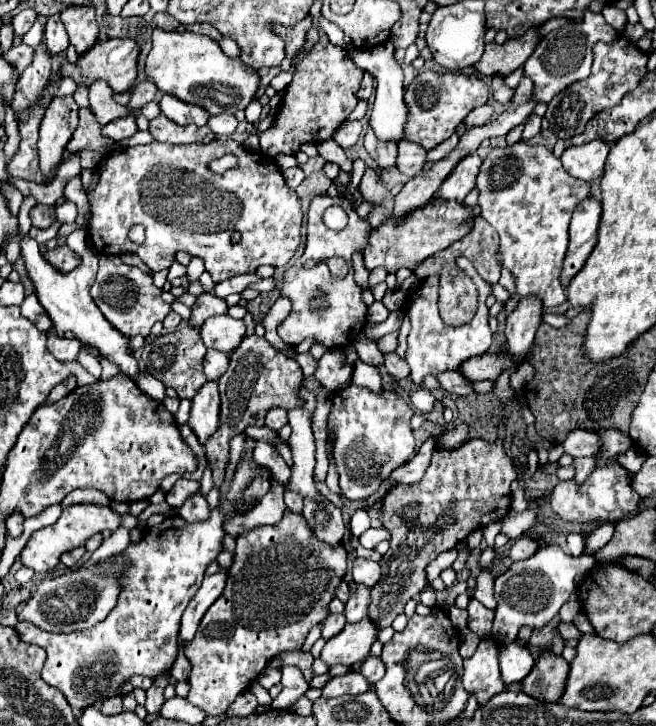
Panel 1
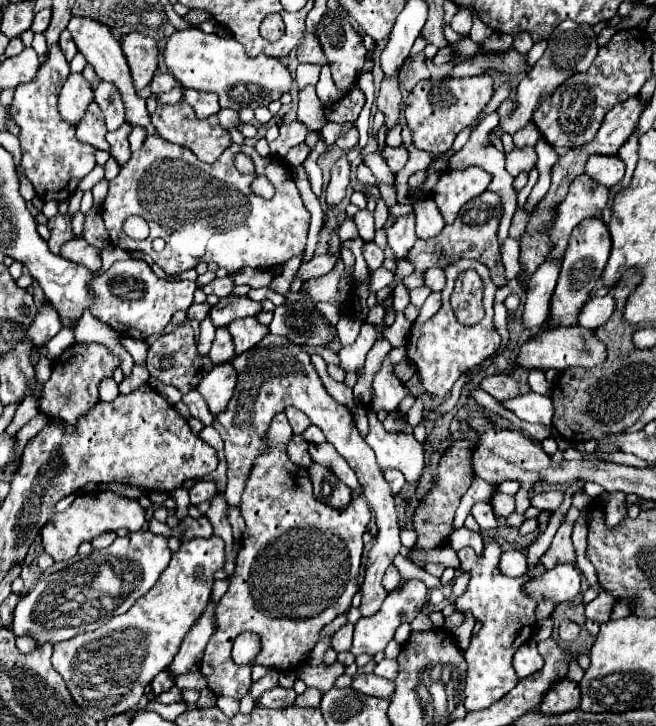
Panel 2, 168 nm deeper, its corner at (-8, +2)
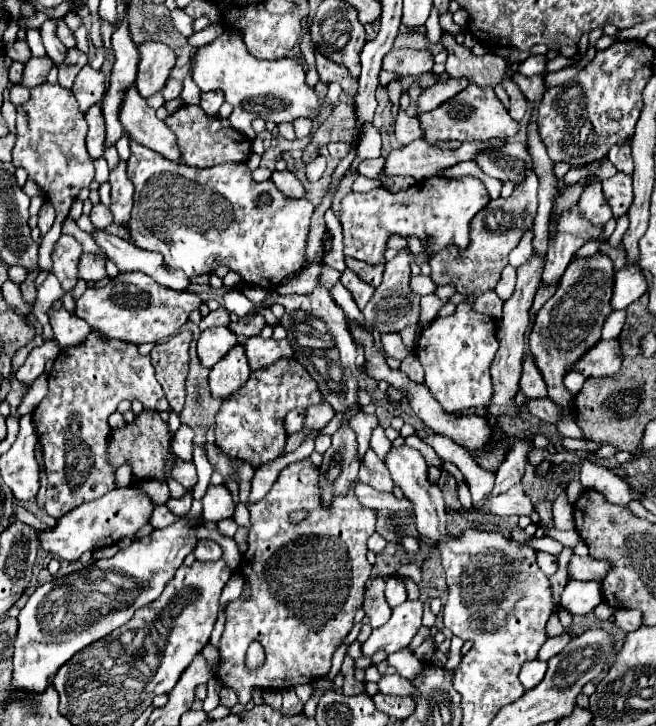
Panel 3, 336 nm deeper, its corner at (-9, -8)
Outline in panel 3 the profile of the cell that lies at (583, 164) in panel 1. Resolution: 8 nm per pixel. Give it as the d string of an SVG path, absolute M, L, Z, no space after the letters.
M618 172L616 176L604 180L602 186L604 186L602 194L604 194L604 198L606 198L606 204L612 208L614 216L616 216L616 218L624 216L624 214L628 212L628 208L630 208L632 198L634 198L632 178L626 176L626 174L622 174L622 172Z

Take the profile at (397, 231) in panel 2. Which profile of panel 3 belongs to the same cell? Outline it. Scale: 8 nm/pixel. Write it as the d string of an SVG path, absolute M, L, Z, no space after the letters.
M400 252L394 260L386 262L382 284L374 290L368 306L362 310L366 326L378 330L380 334L402 332L406 326L418 326L420 322L420 296L410 288L410 254Z

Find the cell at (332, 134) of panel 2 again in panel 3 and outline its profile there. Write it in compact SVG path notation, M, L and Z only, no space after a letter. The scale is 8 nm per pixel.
M318 156L314 162L310 162L310 164L306 166L306 180L308 180L308 182L314 182L314 180L322 178L324 168L326 168L326 158L324 158L324 156Z

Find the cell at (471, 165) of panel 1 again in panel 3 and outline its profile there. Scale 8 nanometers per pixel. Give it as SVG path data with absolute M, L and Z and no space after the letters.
M430 178L416 182L408 190L390 192L378 186L370 192L350 192L340 204L340 222L344 230L344 254L366 264L382 264L390 236L418 236L428 240L428 254L436 254L448 246L466 248L470 238L470 220L490 202L486 186L478 178Z

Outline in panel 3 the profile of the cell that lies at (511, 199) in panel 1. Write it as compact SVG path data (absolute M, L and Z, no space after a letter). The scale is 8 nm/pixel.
M592 180L580 196L580 214L590 220L592 224L606 224L614 214L606 200L602 198L602 184L600 180Z

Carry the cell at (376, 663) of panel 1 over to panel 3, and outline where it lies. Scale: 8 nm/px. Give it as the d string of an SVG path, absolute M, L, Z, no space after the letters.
M400 674L382 676L382 680L378 682L378 690L382 694L392 694L392 696L418 696L418 690L414 690L414 684L402 678Z

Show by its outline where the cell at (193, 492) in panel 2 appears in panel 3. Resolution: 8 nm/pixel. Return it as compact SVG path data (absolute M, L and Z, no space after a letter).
M208 486L206 496L202 498L202 520L214 520L220 522L224 518L232 518L234 510L236 510L236 502L230 494L230 490L226 486Z

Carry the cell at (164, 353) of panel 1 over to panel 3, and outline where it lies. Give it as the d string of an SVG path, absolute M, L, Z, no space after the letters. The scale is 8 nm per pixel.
M184 330L176 336L172 336L164 344L156 344L154 350L150 352L154 368L156 368L156 378L164 388L164 394L176 414L182 412L184 406L184 380L188 374L188 346L190 346L190 332Z

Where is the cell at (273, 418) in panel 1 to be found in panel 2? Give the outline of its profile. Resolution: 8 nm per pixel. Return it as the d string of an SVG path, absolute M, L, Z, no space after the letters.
M287 408L285 414L287 414L289 424L293 426L293 434L301 434L301 432L311 424L309 418L307 418L301 410L297 410L297 408Z

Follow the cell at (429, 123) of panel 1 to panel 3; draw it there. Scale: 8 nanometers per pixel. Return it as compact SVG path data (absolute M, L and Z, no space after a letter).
M468 84L468 88L464 88L460 94L456 94L454 98L450 98L436 110L422 114L420 124L422 124L424 136L432 144L448 142L448 140L456 140L456 142L476 142L476 140L490 140L490 138L506 140L514 136L520 128L520 124L510 118L508 110L502 106L502 102L498 100L498 96L494 94L490 86L478 88L474 84Z

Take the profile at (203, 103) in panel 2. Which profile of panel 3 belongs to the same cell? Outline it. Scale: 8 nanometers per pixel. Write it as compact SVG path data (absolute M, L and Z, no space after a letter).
M206 92L206 94L202 94L200 106L204 108L206 114L214 116L214 114L220 110L222 102L224 102L224 94L222 94L222 92Z

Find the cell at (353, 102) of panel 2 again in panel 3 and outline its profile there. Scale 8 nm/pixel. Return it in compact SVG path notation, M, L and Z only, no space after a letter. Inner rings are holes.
M340 102L334 106L330 116L324 120L324 124L316 130L312 142L304 150L304 164L310 164L318 156L318 148L326 146L330 142L352 142L352 130L354 130L354 106ZM346 138L346 140L340 140Z

